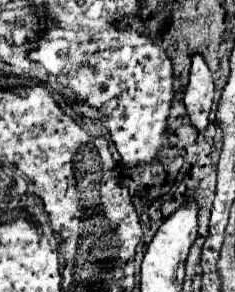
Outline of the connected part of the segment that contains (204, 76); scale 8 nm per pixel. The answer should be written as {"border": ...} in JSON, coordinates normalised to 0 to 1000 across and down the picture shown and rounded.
{"border":[[[830,185],[821,192],[821,226],[813,226],[813,267],[787,308],[787,370],[813,411],[813,432],[864,452],[889,425],[889,384],[898,384],[898,349],[906,349],[906,274],[898,247],[872,219],[872,205]]]}

